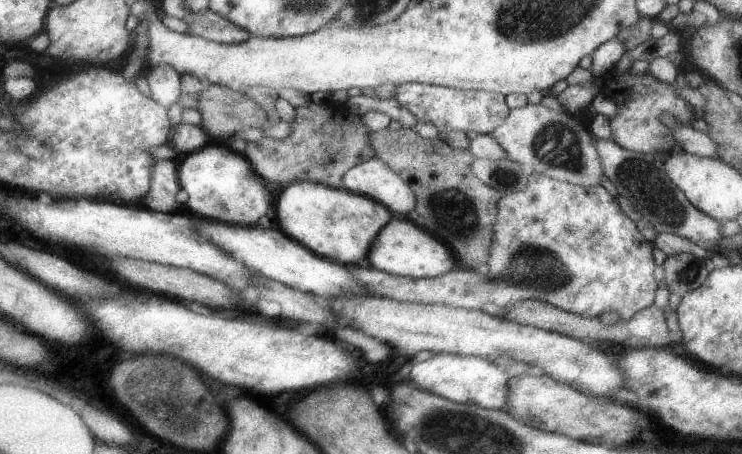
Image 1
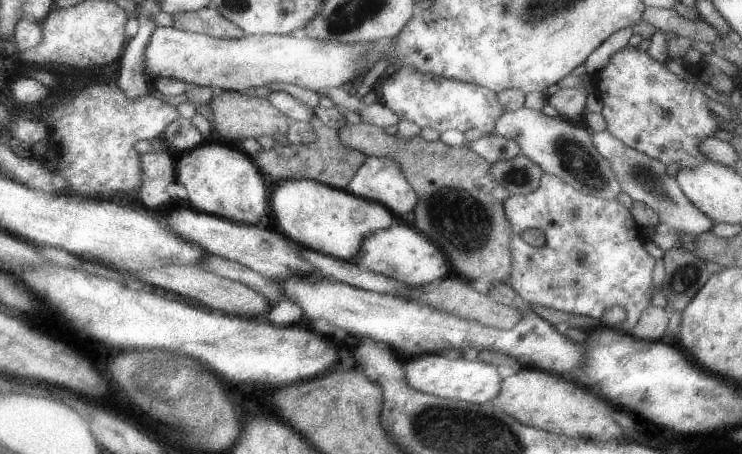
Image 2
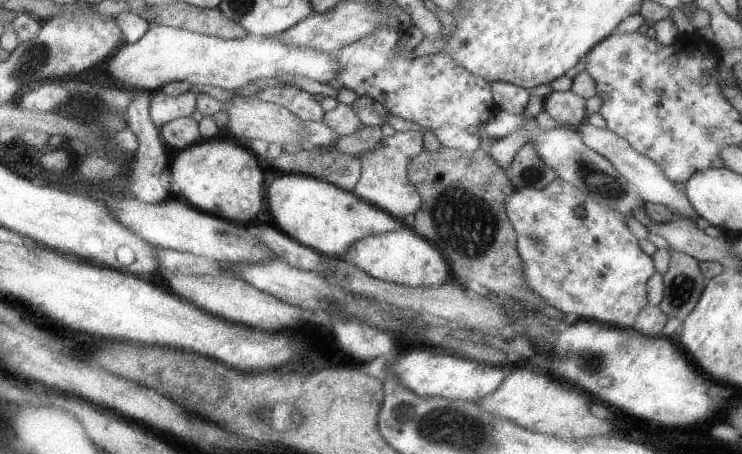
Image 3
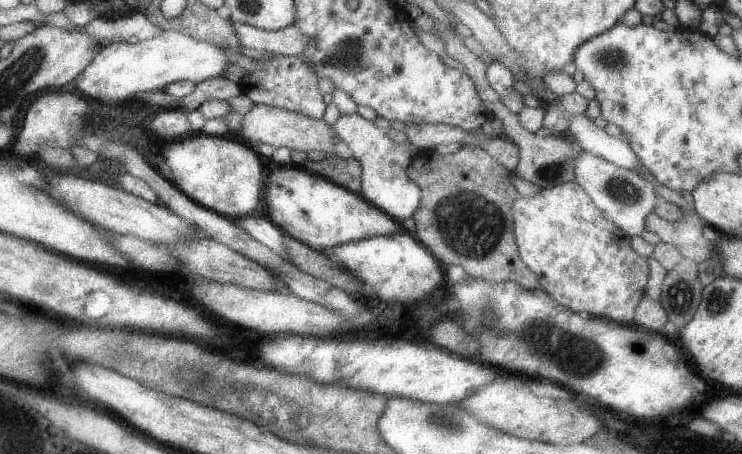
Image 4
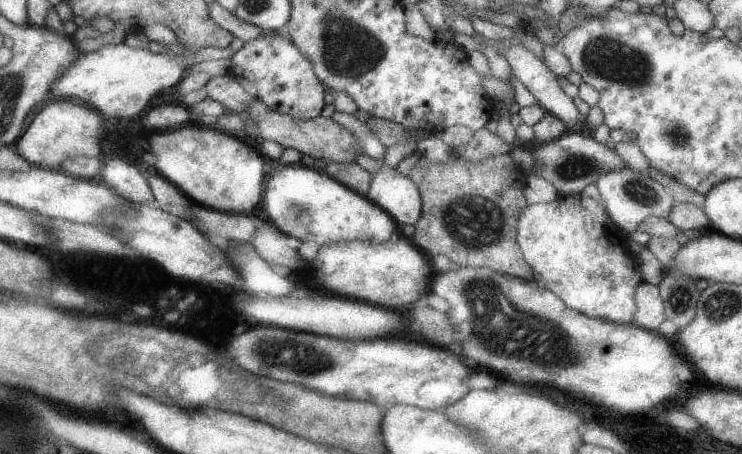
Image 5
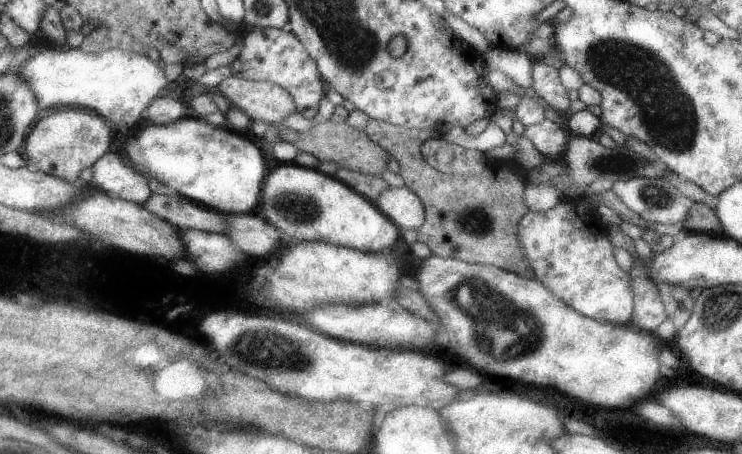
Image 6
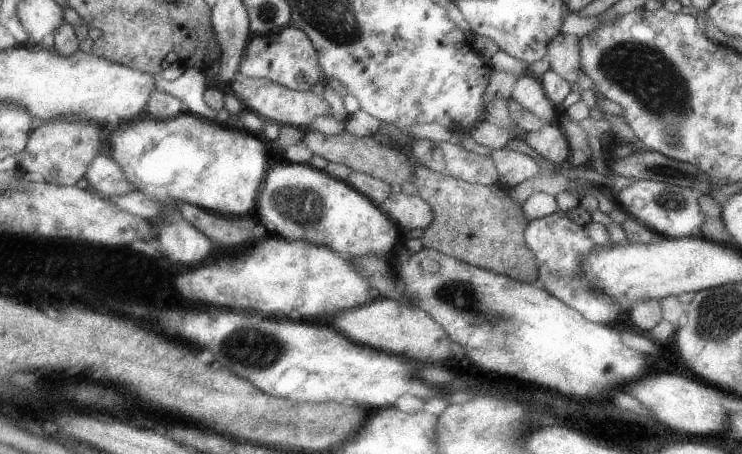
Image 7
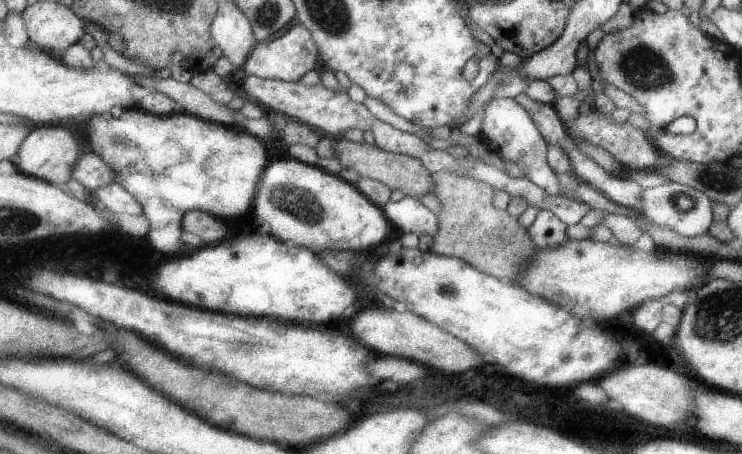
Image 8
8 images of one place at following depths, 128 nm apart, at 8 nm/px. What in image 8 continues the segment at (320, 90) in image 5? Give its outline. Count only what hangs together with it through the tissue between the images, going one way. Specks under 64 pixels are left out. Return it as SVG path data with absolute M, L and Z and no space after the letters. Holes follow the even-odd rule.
M298 23L292 26L289 31L274 40L265 40L258 42L257 48L253 50L249 60L242 68L243 72L248 75L257 75L267 79L277 79L287 82L299 82L307 72L316 70L321 65L320 50L313 32L307 26Z

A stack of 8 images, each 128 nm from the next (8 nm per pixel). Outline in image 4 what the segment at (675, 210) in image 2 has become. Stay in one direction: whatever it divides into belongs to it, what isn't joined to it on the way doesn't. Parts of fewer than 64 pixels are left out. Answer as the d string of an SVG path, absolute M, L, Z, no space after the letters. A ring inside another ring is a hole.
M575 114L569 118L566 134L578 142L578 146L605 160L615 164L618 168L625 168L629 172L643 172L643 165L639 158L631 152L631 147L625 140L616 137L611 129L604 130L591 122L584 114Z

